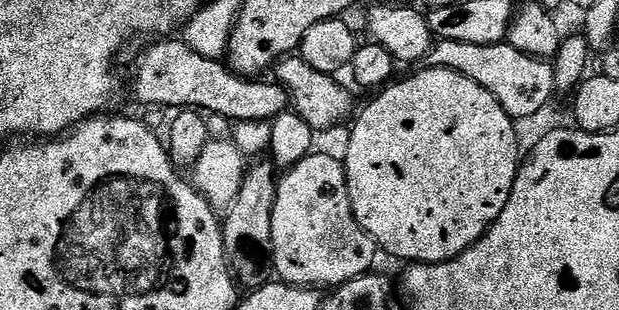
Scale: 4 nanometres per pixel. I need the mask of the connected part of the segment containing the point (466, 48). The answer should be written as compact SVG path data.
M435 39L424 61L425 67L452 70L472 78L476 86L484 86L500 106L509 114L511 120L521 122L546 108L546 103L556 96L554 90L554 66L551 61L539 60L516 50L509 42L476 46L472 42L452 42Z

